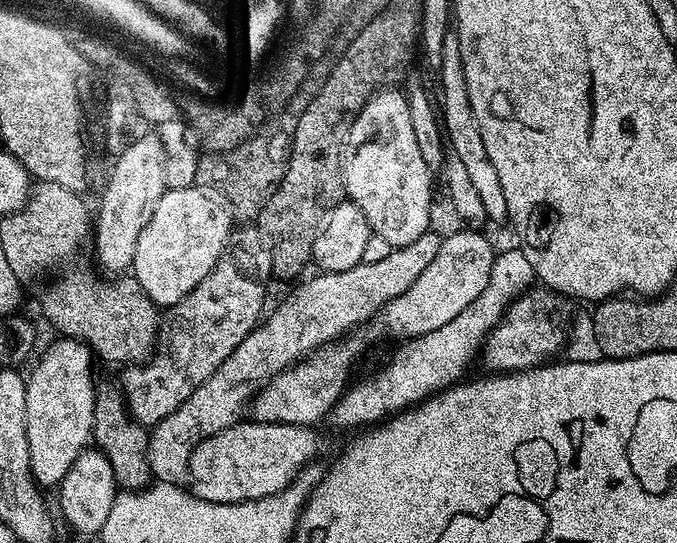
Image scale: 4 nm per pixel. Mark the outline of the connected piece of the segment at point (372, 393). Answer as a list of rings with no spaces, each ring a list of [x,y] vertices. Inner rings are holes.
[[[512,246],[504,253],[497,255],[492,261],[490,282],[454,322],[446,322],[446,326],[438,326],[425,336],[411,337],[392,356],[392,361],[385,368],[377,370],[373,376],[360,380],[356,385],[345,387],[340,401],[332,408],[330,420],[340,428],[360,426],[375,426],[427,400],[429,396],[457,383],[465,375],[468,362],[483,347],[484,340],[492,331],[497,321],[501,319],[508,304],[512,302],[525,288],[534,282],[532,267],[526,259],[526,254],[519,246]],[[353,387],[353,388],[352,388]]]

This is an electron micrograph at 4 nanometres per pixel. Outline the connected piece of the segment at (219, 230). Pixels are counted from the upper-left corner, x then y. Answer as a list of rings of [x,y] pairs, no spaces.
[[[168,188],[158,206],[154,206],[154,214],[150,214],[150,222],[146,222],[146,230],[142,230],[134,246],[131,275],[158,306],[185,300],[214,269],[218,254],[227,245],[225,237],[232,221],[227,207],[205,189]]]

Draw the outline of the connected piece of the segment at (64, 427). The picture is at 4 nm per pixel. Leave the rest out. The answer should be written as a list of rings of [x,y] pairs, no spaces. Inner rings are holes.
[[[56,338],[44,352],[44,357],[36,364],[32,377],[26,383],[26,442],[30,450],[30,466],[32,477],[41,489],[55,489],[70,470],[70,466],[78,459],[80,453],[89,447],[92,440],[92,423],[94,422],[94,398],[96,384],[92,380],[92,360],[94,353],[81,340]]]

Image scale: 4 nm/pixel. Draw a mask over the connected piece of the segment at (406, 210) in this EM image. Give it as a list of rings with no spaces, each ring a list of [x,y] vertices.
[[[356,134],[356,136],[352,136],[352,144],[348,144],[348,164],[344,164],[344,168],[348,168],[347,199],[359,206],[362,214],[366,214],[366,222],[370,222],[373,233],[386,238],[386,242],[391,248],[410,246],[410,242],[414,242],[414,238],[422,238],[422,234],[429,231],[428,219],[432,216],[432,176],[434,176],[434,172],[433,169],[426,166],[425,160],[422,159],[422,153],[418,151],[417,140],[414,138],[374,138],[374,136],[370,138],[370,134]]]

